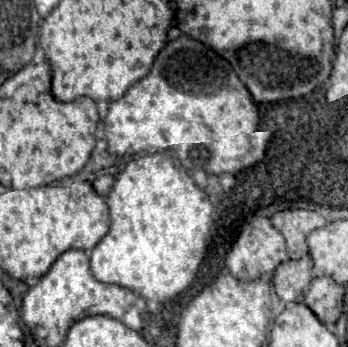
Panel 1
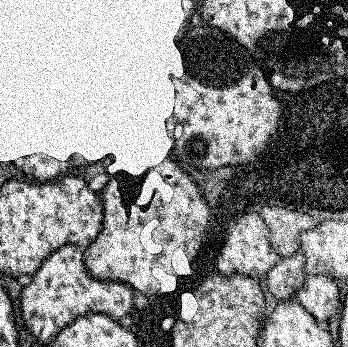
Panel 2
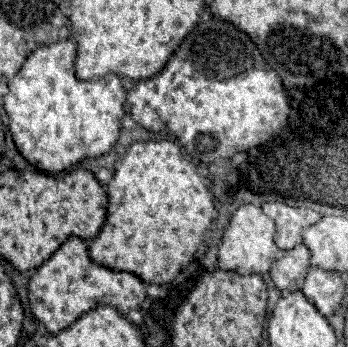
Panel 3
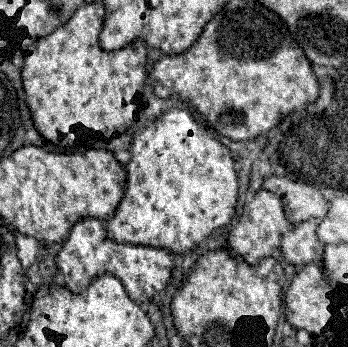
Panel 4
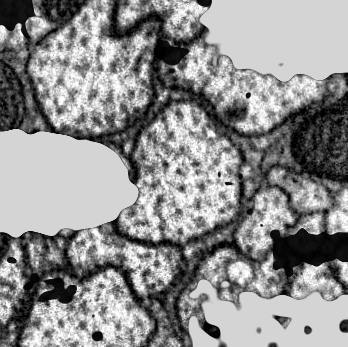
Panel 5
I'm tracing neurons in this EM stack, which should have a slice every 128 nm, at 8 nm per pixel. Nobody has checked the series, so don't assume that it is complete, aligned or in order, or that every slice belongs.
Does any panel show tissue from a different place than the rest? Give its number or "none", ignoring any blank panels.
none

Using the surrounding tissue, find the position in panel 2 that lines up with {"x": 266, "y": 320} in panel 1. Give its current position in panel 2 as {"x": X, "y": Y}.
{"x": 255, "y": 325}

